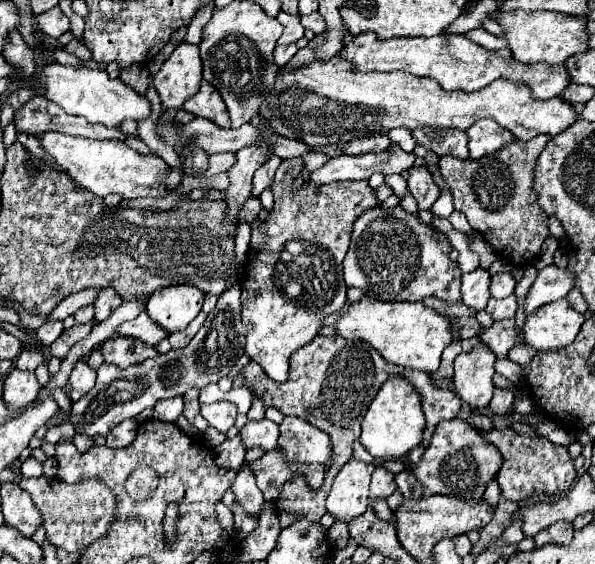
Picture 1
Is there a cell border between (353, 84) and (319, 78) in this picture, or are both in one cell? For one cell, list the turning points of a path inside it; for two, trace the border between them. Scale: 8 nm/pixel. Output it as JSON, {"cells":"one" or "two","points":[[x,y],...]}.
{"cells":"one","points":[[336,82]]}

